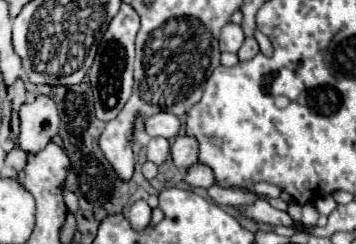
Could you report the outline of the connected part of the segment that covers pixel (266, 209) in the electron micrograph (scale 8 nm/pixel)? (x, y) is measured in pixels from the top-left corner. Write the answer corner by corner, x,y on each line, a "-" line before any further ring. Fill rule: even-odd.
257,199
249,207
243,207
243,217
253,219
253,221
263,223
263,225
271,225
271,227
277,227
277,225
293,227
295,225
287,211
279,211
279,209
271,207
265,199

